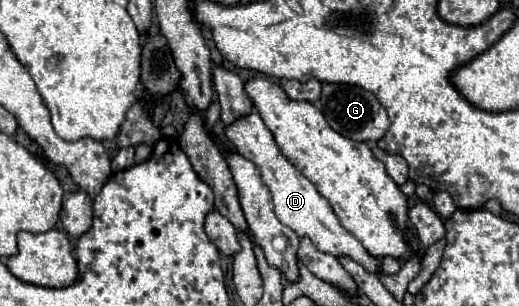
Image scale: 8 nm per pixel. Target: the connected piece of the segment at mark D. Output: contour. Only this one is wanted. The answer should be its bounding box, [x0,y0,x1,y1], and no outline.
[225,112,381,272]

